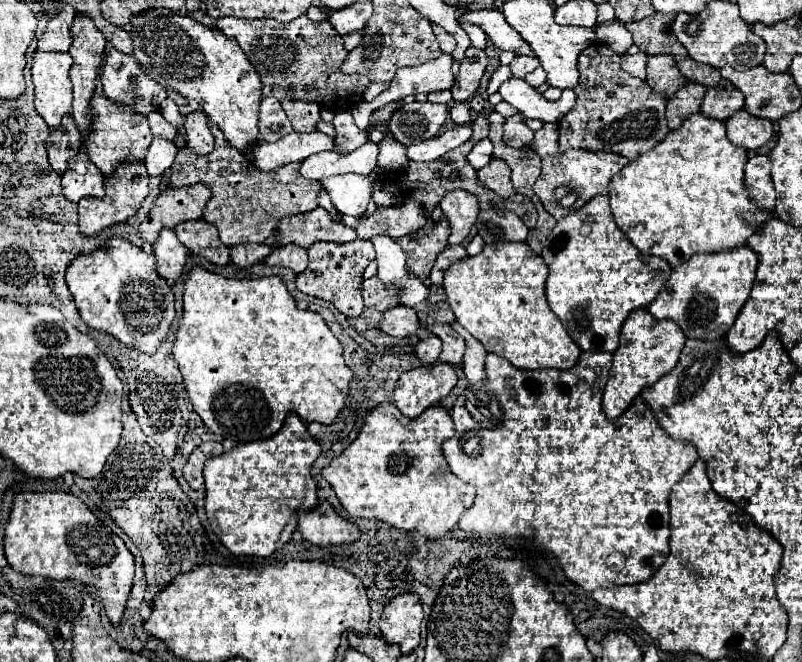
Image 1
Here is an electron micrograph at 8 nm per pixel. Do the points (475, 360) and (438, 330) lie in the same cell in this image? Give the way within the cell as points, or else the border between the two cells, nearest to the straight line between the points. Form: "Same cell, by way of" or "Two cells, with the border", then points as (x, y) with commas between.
Two cells, with the border (451, 325), (464, 338), (466, 344), (466, 350), (464, 351), (463, 356), (463, 366)

